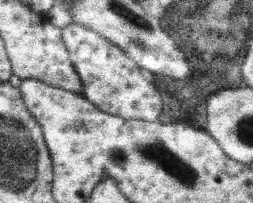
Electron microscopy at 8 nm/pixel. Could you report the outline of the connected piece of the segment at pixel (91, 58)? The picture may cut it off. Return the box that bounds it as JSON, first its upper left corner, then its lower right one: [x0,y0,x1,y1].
[62,23,162,121]

